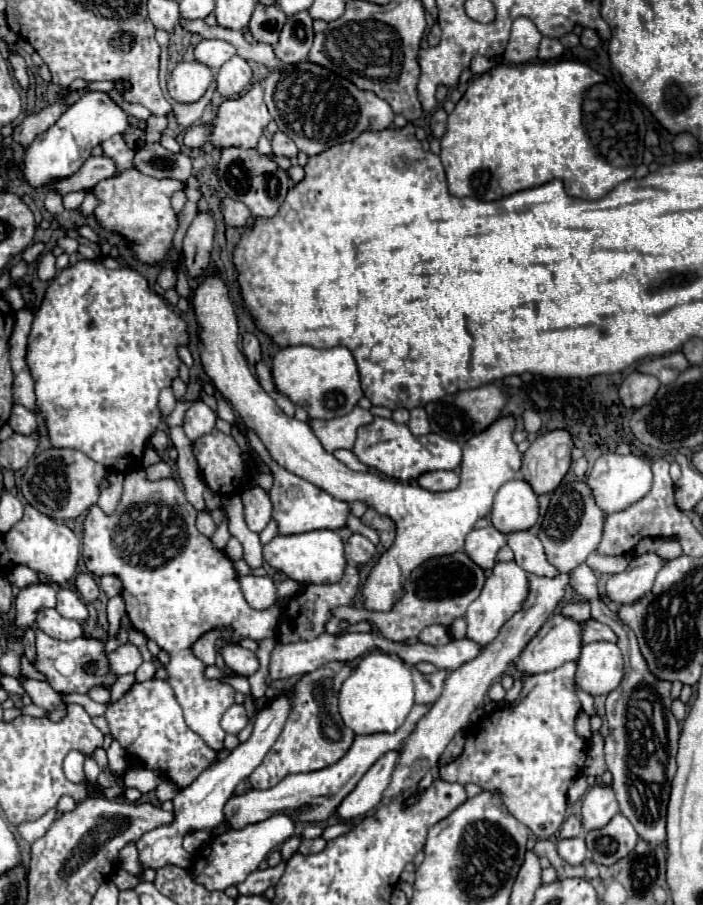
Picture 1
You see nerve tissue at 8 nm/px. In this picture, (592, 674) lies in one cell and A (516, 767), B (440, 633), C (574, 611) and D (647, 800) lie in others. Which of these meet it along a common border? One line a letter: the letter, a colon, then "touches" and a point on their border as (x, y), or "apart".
A: touches (575, 674)
B: apart
C: apart
D: touches (623, 669)

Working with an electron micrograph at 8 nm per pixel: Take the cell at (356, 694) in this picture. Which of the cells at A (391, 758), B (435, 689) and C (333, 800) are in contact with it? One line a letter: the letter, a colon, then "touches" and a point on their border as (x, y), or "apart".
A: apart
B: touches (413, 684)
C: touches (388, 732)

